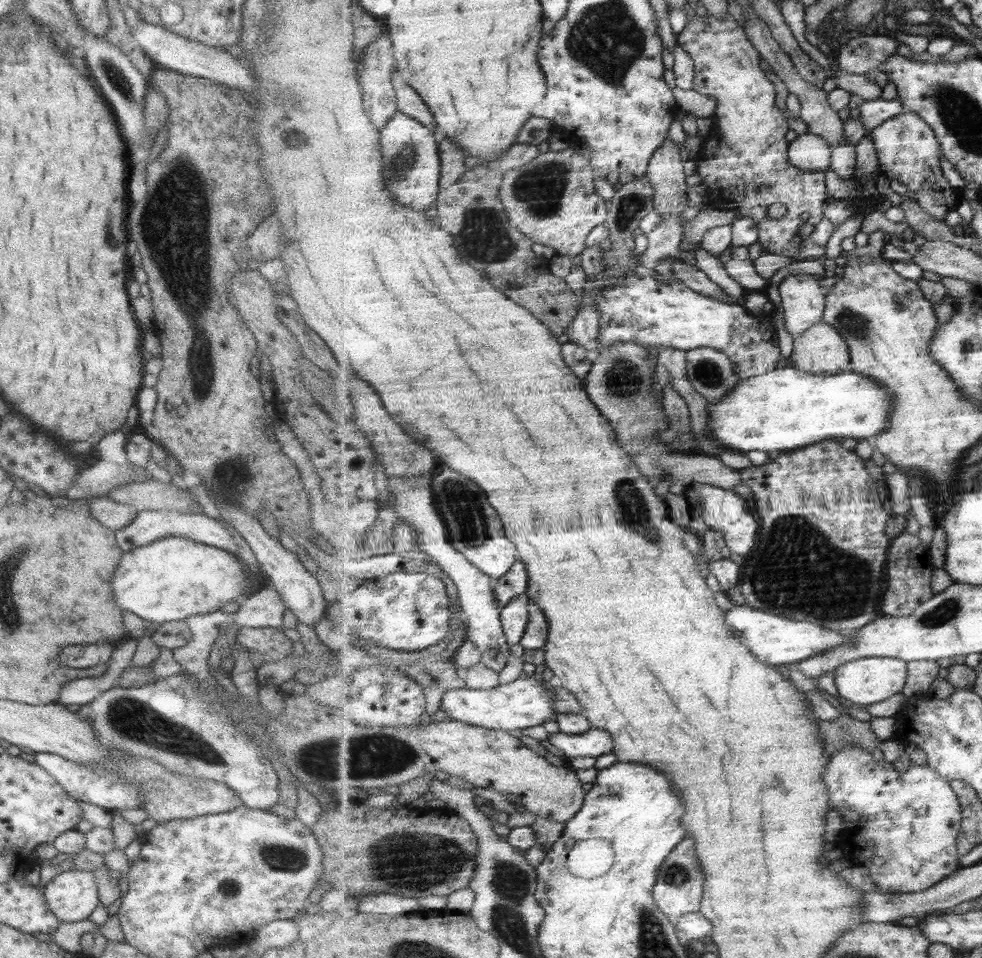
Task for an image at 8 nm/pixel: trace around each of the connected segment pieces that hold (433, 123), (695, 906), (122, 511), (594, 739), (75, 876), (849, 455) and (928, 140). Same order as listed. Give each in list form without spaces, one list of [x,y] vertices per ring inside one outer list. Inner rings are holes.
[[[395,70],[393,86],[397,92],[398,110],[427,125],[433,132],[438,131],[437,120],[421,95],[404,79],[400,70]]]
[[[686,838],[674,848],[674,851],[666,858],[666,862],[662,864],[658,883],[654,886],[654,897],[659,908],[671,920],[677,920],[685,914],[701,910],[705,883],[706,872],[703,871],[698,852],[695,852],[695,840]]]
[[[95,496],[89,502],[89,515],[95,517],[99,523],[112,531],[127,526],[135,518],[138,510],[119,504],[108,496]]]
[[[592,727],[581,735],[567,735],[563,731],[549,736],[548,741],[557,747],[567,758],[581,758],[581,756],[603,756],[615,749],[615,740],[611,732]]]
[[[71,869],[57,873],[41,889],[47,908],[59,923],[87,919],[99,902],[91,870]]]
[[[840,440],[789,451],[769,464],[751,464],[741,472],[741,481],[754,495],[756,514],[762,525],[755,550],[742,564],[740,590],[746,604],[791,620],[821,624],[837,632],[858,630],[881,617],[887,558],[893,543],[885,534],[887,522],[893,516],[888,483],[875,480],[865,468],[863,458],[855,450],[843,448]]]
[[[909,110],[889,120],[871,132],[877,147],[877,156],[883,174],[889,180],[897,179],[915,193],[916,202],[933,218],[944,221],[959,202],[963,200],[963,189],[951,186],[945,179],[941,168],[942,146],[930,124],[927,124],[917,113]]]

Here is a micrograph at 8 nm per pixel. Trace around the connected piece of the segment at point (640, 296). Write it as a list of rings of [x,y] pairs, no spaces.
[[[637,263],[622,286],[605,288],[595,296],[595,303],[601,311],[600,348],[619,342],[684,351],[719,348],[734,360],[741,380],[767,374],[782,365],[780,335],[773,318],[751,315],[743,304],[715,300],[689,288],[683,280],[663,278],[657,270]]]

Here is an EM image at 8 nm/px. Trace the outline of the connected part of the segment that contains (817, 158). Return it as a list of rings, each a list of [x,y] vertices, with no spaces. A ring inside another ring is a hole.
[[[806,132],[790,142],[790,163],[803,170],[827,172],[832,165],[831,150],[823,137]]]

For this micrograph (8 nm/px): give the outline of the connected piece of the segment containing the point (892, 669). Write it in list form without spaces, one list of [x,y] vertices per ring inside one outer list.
[[[869,656],[841,664],[835,676],[840,696],[853,704],[867,707],[891,699],[896,693],[903,693],[908,682],[908,662],[895,658]]]

